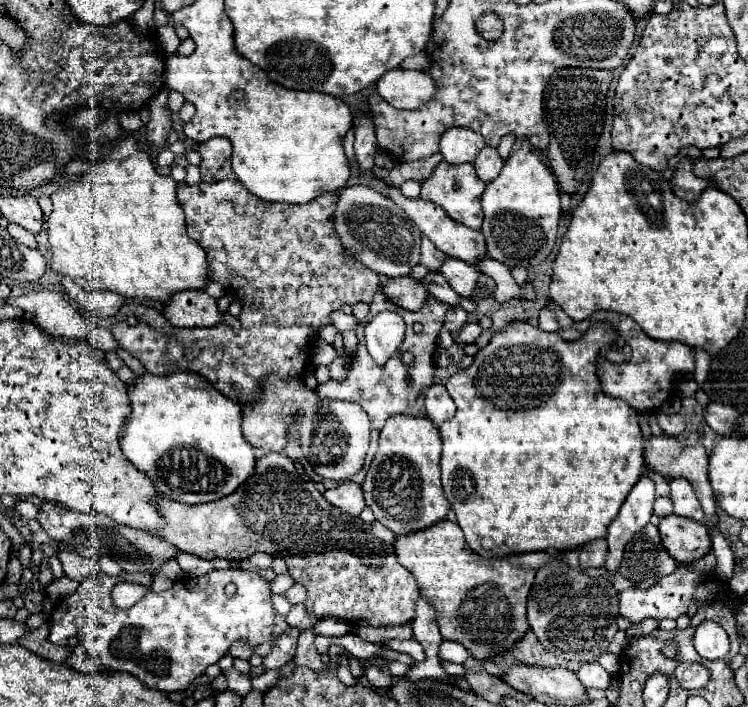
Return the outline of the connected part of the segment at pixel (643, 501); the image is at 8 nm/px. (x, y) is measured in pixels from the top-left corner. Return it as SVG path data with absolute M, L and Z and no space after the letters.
M640 476L640 480L634 484L628 498L624 500L618 516L608 526L608 536L606 536L608 558L604 564L606 570L618 570L624 546L638 530L642 530L650 522L654 500L656 500L654 482L646 476Z

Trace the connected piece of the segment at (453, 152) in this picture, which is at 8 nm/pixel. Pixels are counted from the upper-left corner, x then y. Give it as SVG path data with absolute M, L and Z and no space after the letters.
M454 126L448 128L440 138L440 154L450 164L464 164L472 162L476 154L484 148L484 138L474 130Z

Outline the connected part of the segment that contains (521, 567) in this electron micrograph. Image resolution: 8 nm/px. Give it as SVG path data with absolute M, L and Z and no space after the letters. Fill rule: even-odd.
M440 520L424 530L416 530L416 534L396 538L394 554L416 578L420 596L432 604L440 634L446 640L464 644L480 660L512 648L528 630L526 598L536 570L540 570L544 562L566 562L564 552L528 552L508 556L508 560L480 558L468 548L458 524L450 520ZM496 562L500 562L498 568Z

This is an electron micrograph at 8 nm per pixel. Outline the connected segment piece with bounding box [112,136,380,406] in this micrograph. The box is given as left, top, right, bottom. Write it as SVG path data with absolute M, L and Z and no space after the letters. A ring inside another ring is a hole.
M212 138L208 142L202 142L200 144L200 156L202 156L202 162L200 162L200 172L202 172L202 180L200 184L196 186L186 186L186 188L178 188L178 204L182 206L184 214L186 214L186 228L188 228L188 234L206 250L206 258L208 258L208 270L210 270L210 280L222 284L226 288L226 292L230 292L232 296L236 296L236 300L242 304L242 312L238 316L240 320L240 328L234 330L232 326L220 322L212 328L172 328L172 334L164 334L164 332L158 332L156 328L144 324L144 322L138 322L136 326L128 326L126 322L116 322L114 328L112 328L112 334L114 338L118 340L118 344L130 352L134 358L138 358L142 362L142 366L150 372L150 374L158 374L158 376L168 376L168 374L176 374L176 372L196 372L200 376L204 376L208 382L212 382L224 396L232 398L232 400L238 400L240 404L248 404L248 406L258 406L258 402L262 400L262 378L268 376L268 374L276 374L276 376L284 376L284 378L296 378L296 380L302 380L302 374L306 370L306 366L310 364L310 358L312 358L312 348L314 348L314 342L318 340L318 332L332 324L330 320L330 314L336 312L336 310L342 310L344 304L350 304L354 306L356 302L372 302L374 294L378 292L380 288L380 276L372 270L368 270L366 266L362 266L360 262L356 262L354 258L350 258L346 254L346 250L342 248L338 236L334 234L334 206L336 206L336 200L338 200L338 194L322 194L320 198L315 198L311 202L308 202L308 206L297 206L289 204L272 204L272 202L264 202L256 196L252 196L242 184L240 180L236 178L236 174L232 172L230 168L230 154L232 154L232 142L228 138ZM228 194L244 194L244 200L228 200Z

